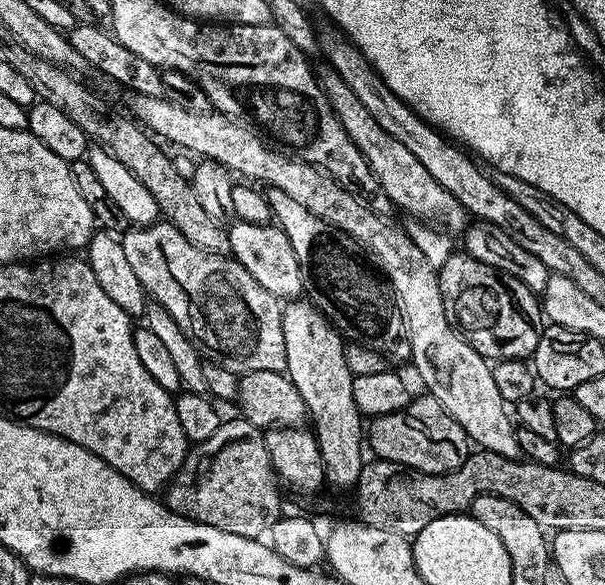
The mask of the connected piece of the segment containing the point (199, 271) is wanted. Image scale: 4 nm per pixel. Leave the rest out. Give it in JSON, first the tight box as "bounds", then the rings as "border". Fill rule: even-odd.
{"bounds":[121,221,285,377],"border":[[[165,221],[149,223],[146,227],[131,226],[121,240],[126,258],[147,296],[153,302],[164,305],[172,321],[176,321],[176,325],[180,325],[180,329],[184,329],[187,337],[194,340],[199,348],[207,347],[219,365],[239,377],[253,371],[285,372],[283,300],[268,293],[268,289],[264,289],[264,285],[260,285],[260,281],[256,281],[256,277],[252,277],[252,273],[240,265],[240,261],[229,254],[205,251],[192,245],[192,241],[188,241],[180,229]]]}

